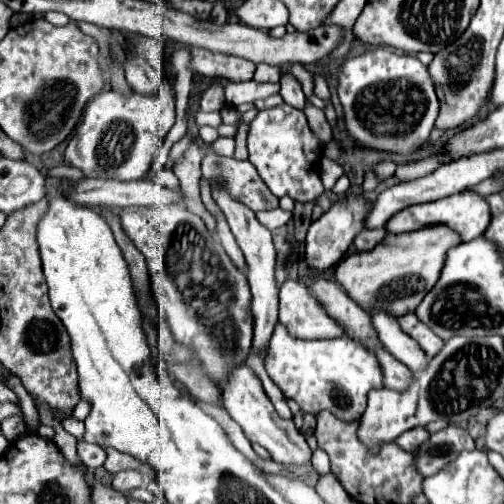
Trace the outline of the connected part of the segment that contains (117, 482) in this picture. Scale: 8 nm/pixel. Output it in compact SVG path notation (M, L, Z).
M123 470L123 472L113 474L113 488L117 492L125 492L139 486L141 486L141 474L137 470Z

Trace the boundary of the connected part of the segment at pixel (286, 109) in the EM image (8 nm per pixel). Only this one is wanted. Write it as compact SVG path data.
M289 104L261 110L251 122L247 146L249 162L257 168L261 180L277 198L289 196L295 202L315 202L325 192L319 176L323 148L319 138L309 128L303 110L297 110Z

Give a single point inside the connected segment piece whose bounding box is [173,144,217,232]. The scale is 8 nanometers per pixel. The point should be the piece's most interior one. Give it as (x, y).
(188, 171)

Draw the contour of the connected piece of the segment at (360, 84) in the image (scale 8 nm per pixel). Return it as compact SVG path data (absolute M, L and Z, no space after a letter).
M375 48L361 56L345 60L339 72L337 92L345 110L345 124L349 134L357 142L383 152L395 152L395 154L415 152L429 138L435 118L439 114L439 100L435 96L435 88L427 66L423 66L415 56L405 52L395 52L393 48Z

